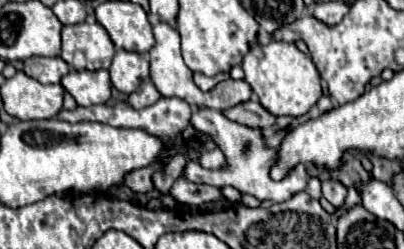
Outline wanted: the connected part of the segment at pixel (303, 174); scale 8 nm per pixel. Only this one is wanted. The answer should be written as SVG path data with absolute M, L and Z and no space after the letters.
M195 108L191 114L191 126L199 132L209 134L216 145L222 150L227 158L227 166L221 170L205 170L201 168L197 162L189 162L183 168L183 178L195 184L211 184L211 186L233 186L243 194L251 194L257 200L271 200L271 202L285 202L289 200L293 194L305 190L309 176L303 164L299 164L297 168L293 168L281 182L273 182L269 178L269 168L275 160L275 150L273 148L265 148L263 142L263 132L255 130L255 128L247 128L241 126L237 122L231 122L229 118L225 118L223 112L219 110L211 110L211 108Z

